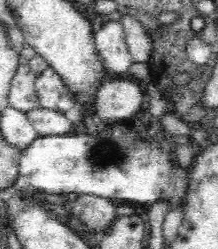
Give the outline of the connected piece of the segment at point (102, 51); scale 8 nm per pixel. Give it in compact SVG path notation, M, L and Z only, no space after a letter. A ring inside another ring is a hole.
M109 19L94 34L95 51L105 74L123 75L133 65L125 31L118 20Z

